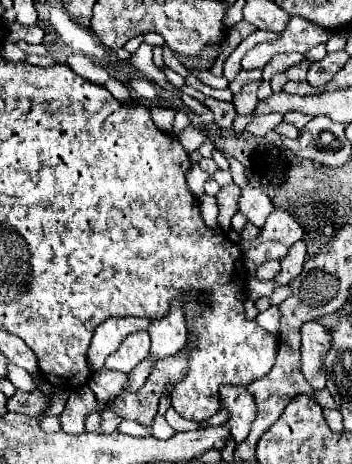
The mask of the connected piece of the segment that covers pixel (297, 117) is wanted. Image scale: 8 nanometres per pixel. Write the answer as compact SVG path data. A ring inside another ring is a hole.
M290 111L290 113L286 113L286 115L284 115L284 121L286 121L286 123L292 123L292 125L294 125L294 127L298 127L298 129L302 129L310 119L312 119L310 115L296 113L296 111Z

